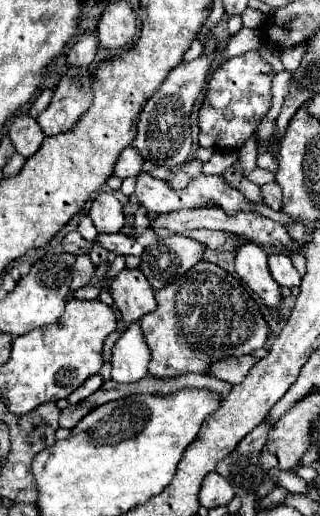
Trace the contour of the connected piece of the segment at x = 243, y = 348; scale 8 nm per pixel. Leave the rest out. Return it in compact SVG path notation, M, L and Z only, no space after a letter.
M197 262L185 278L155 292L157 310L141 318L141 330L151 350L149 374L175 378L181 374L209 374L209 366L233 356L251 354L269 338L259 304L229 272L211 262Z

